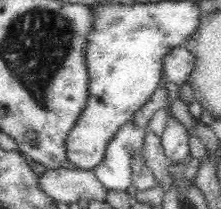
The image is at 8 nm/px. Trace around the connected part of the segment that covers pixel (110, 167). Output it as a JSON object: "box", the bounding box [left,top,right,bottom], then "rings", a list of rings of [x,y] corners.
{"box":[92,120,146,191],"rings":[[[131,120],[127,121],[127,123],[123,124],[117,130],[117,133],[107,145],[105,158],[97,167],[92,169],[104,187],[109,190],[126,191],[127,188],[132,185],[131,160],[133,160],[135,156],[142,155],[145,133],[146,130],[137,128]]]}

